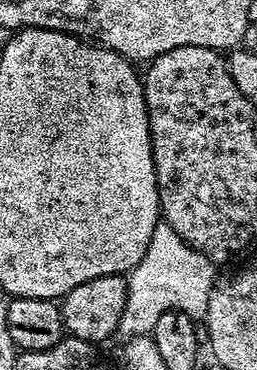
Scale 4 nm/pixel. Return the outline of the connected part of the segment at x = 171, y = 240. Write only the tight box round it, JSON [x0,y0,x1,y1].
[118,223,216,339]

